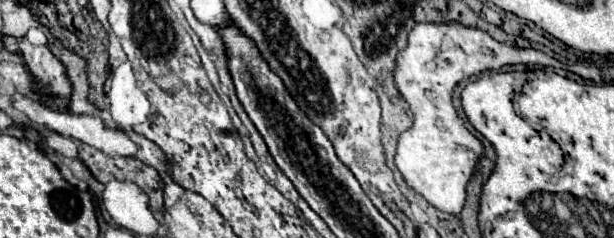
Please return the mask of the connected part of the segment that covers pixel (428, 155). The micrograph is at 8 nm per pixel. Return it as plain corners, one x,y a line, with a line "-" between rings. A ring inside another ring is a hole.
443,21
443,23
417,23
409,37
407,37
407,47
403,51
397,53
395,59
395,69
393,69
393,79
395,79
395,87
399,91
399,95
409,103
409,107
415,113
415,123
409,131
403,133
403,137
399,137
397,141
397,153
395,153
395,165
401,171
405,183
417,191
419,195
423,195
433,207
437,207
439,211
445,213
461,213
463,205
465,205
465,185
469,181
469,177
475,171
475,163
479,159
479,155
483,153
483,145
479,139
475,139
461,123
461,119
457,117
455,107
451,105
451,93
453,87
463,81
469,79
471,75
479,75
487,69
501,69
503,65
537,65
537,67
559,67
559,61
555,61
553,57
545,55
543,51
537,49
517,49
505,43
495,41
489,33
479,31
475,27
467,27
463,23
457,21

